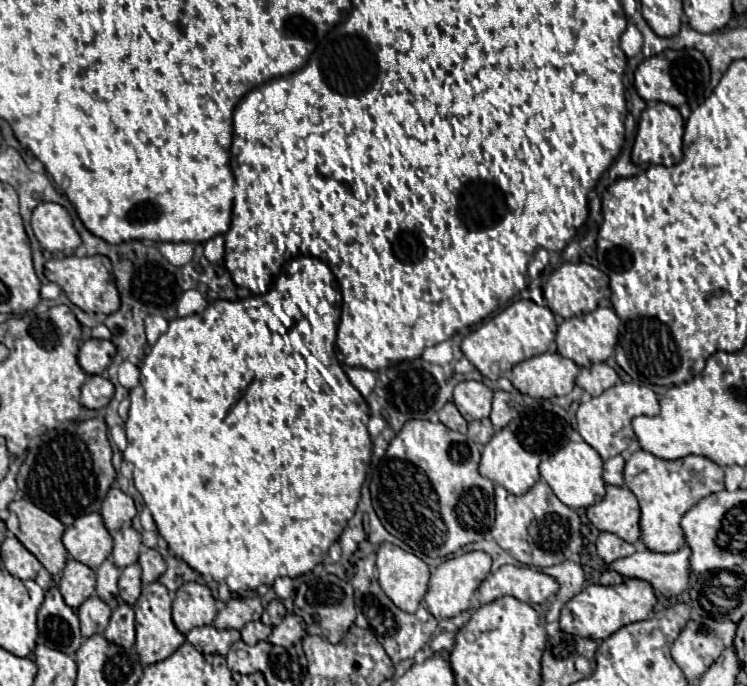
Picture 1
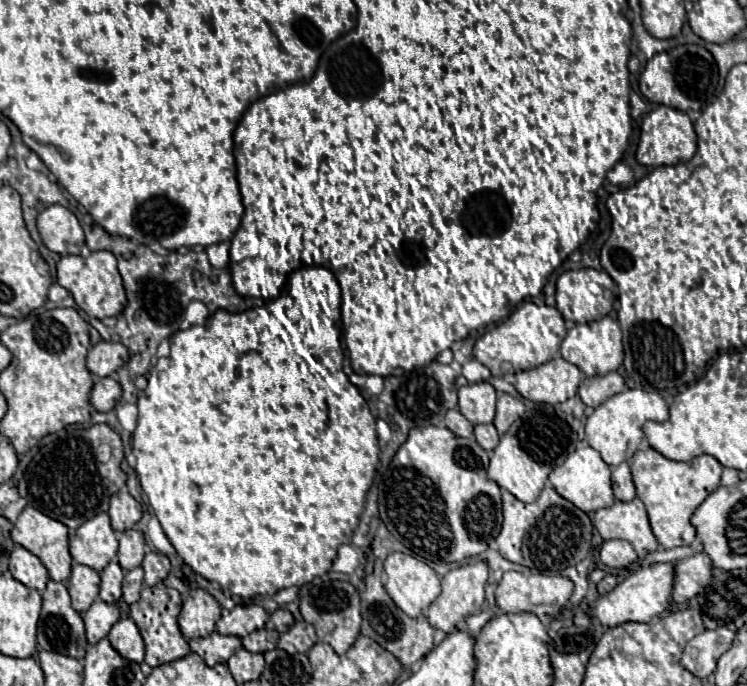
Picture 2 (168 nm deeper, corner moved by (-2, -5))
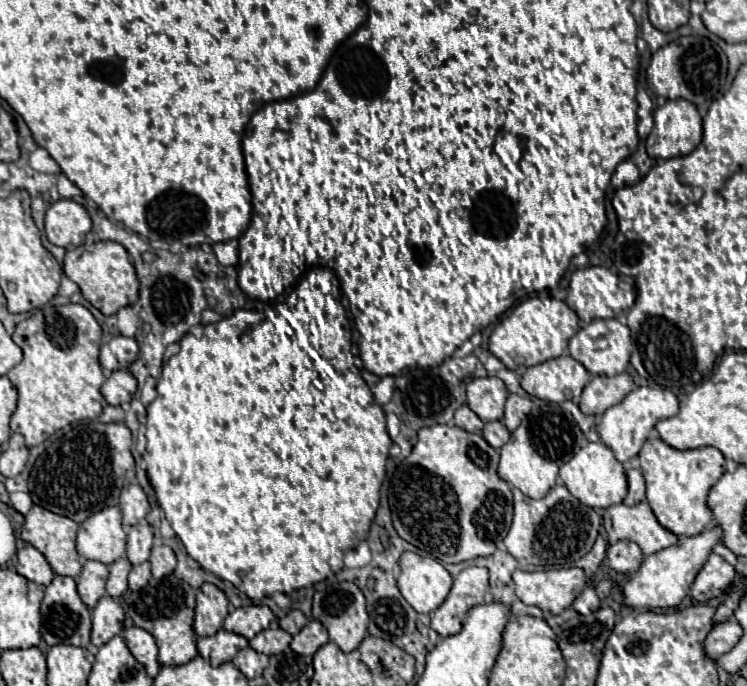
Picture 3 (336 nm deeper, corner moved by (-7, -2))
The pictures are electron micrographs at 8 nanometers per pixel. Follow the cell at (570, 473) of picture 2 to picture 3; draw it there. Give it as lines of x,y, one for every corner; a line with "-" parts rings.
588,443
586,447
574,452
572,459
560,467
560,479
568,491
588,507
606,509
610,505
622,503
628,491
622,463
616,461
614,453
604,443

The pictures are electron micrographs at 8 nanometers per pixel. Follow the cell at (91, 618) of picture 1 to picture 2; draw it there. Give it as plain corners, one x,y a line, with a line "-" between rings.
95,600
91,608
83,614
83,620
85,620
89,644
97,644
109,634
113,624
119,620
119,608
103,600

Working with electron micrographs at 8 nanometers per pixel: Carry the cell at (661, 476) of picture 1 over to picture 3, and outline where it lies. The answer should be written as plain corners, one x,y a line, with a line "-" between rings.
648,439
638,453
642,475
646,479
646,499
658,519
658,523
678,537
694,537
706,529
712,521
712,513
706,505
710,487
724,475
724,455
714,447
700,447
678,451
666,445
662,439

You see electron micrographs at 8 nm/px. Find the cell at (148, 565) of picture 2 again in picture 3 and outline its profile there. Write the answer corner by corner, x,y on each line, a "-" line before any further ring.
158,543
158,545
152,547
150,563
152,563
152,575
154,577
166,577
176,567
176,555
168,545
160,545

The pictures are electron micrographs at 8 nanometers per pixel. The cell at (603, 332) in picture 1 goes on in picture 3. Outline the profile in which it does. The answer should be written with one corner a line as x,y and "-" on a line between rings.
596,319
588,327
580,329
568,343
570,355
582,363
592,375
618,375
626,369
632,351
634,342
631,337
630,329
620,323
618,319

